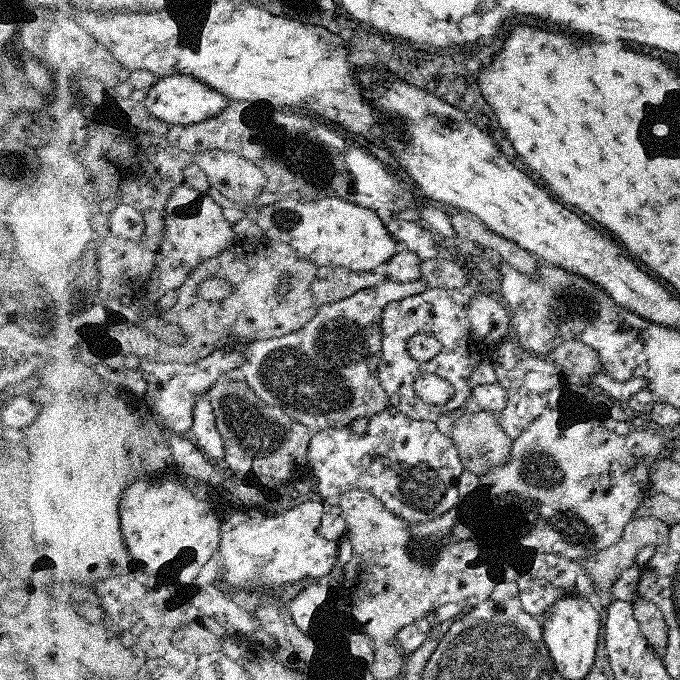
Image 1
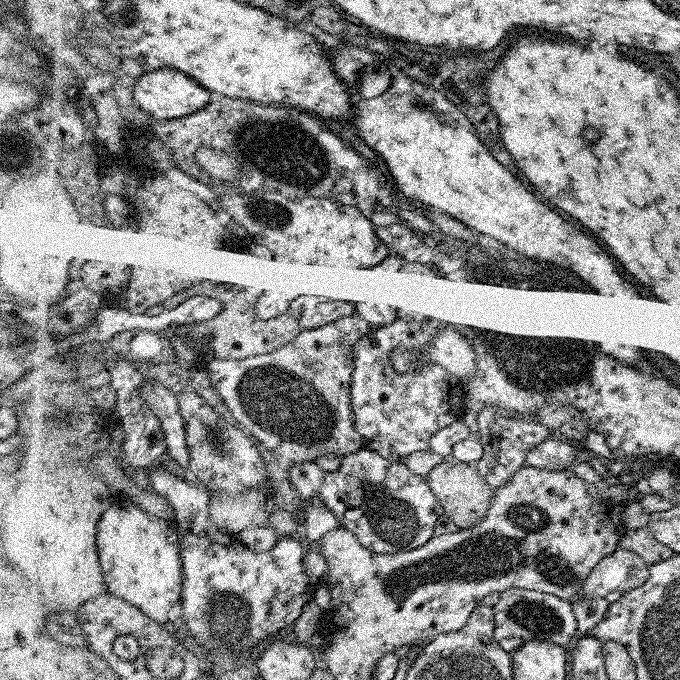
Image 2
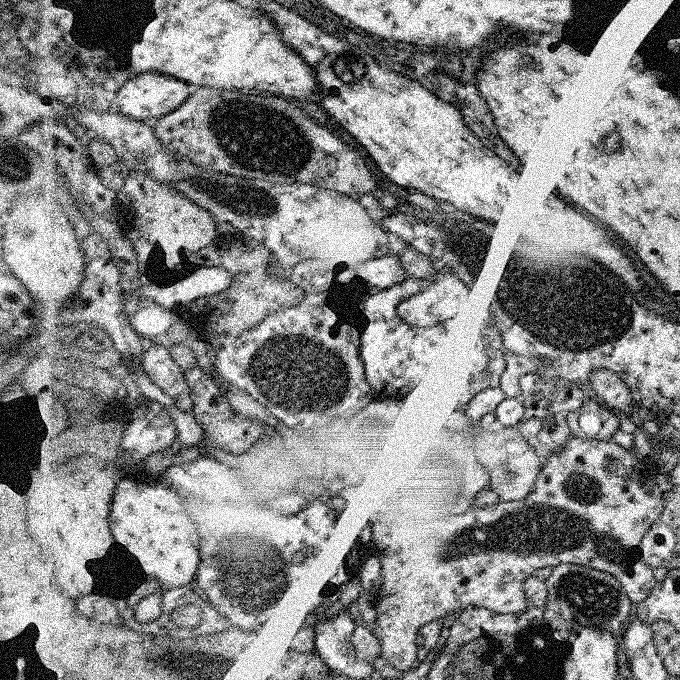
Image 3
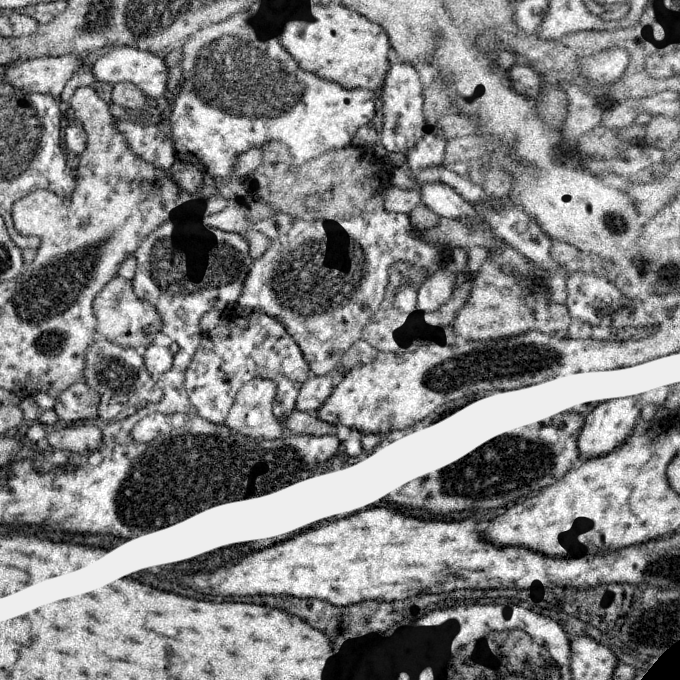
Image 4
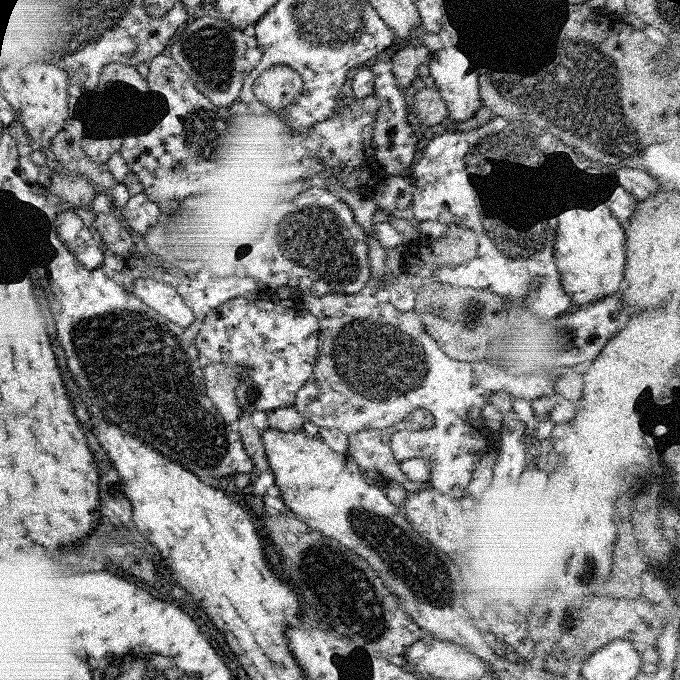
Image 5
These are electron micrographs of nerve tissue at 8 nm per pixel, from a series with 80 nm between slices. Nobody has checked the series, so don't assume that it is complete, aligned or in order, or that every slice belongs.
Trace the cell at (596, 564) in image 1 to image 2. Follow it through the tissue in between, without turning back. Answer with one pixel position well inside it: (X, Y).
(624, 572)

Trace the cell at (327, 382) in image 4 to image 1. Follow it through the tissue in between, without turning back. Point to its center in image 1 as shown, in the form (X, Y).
(404, 268)

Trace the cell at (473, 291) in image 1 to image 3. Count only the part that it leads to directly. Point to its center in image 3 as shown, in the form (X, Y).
(399, 359)

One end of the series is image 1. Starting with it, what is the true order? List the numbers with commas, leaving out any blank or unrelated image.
1, 2, 3, 4, 5

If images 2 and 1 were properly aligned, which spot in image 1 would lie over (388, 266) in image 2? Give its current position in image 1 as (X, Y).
(402, 263)

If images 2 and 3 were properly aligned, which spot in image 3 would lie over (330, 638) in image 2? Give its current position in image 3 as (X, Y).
(369, 601)

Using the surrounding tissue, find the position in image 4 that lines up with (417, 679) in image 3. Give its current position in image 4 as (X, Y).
(60, 94)

